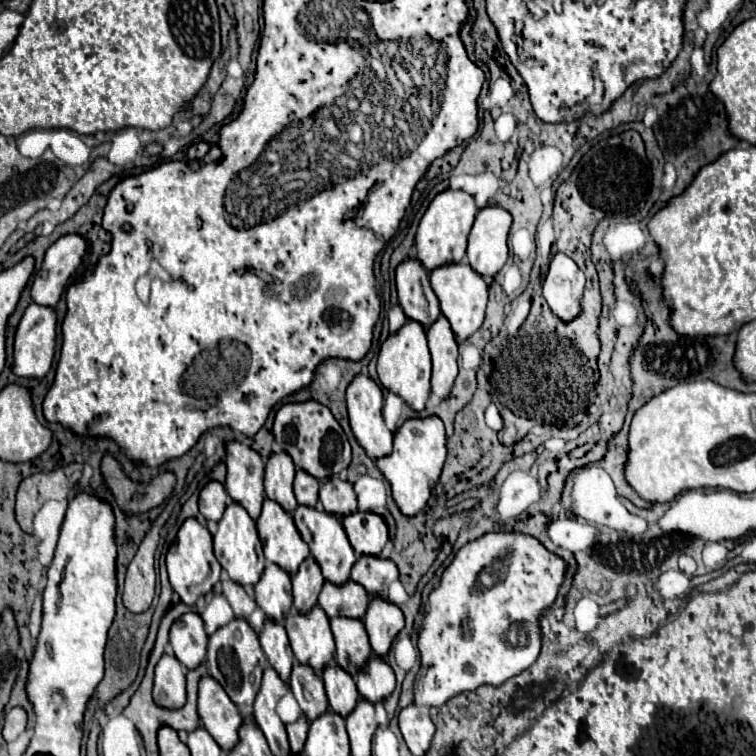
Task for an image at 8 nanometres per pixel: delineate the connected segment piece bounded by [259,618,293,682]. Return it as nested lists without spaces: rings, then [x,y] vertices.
[[[267,618],[265,626],[263,626],[261,634],[259,634],[259,642],[263,646],[263,652],[269,658],[269,664],[287,682],[287,678],[291,674],[291,668],[293,668],[293,652],[291,652],[291,646],[289,646],[285,626]]]

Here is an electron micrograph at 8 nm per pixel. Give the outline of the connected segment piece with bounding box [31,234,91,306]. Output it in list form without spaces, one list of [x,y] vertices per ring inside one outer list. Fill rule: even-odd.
[[[65,234],[49,246],[39,274],[31,286],[31,298],[43,306],[55,306],[71,282],[71,276],[83,264],[91,244],[81,234]]]

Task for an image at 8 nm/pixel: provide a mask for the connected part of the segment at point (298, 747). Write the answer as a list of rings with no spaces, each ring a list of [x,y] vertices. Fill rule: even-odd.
[[[301,716],[299,720],[287,724],[287,734],[289,734],[289,742],[291,742],[291,752],[301,752],[305,738],[307,738],[307,730],[309,730],[309,722],[305,716]]]

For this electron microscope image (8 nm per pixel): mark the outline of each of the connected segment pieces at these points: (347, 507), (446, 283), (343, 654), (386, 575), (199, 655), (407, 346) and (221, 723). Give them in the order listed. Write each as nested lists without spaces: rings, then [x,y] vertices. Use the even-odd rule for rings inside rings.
[[[331,478],[327,482],[321,482],[319,500],[325,512],[333,512],[339,518],[343,518],[347,512],[357,510],[357,494],[349,480]]]
[[[457,262],[457,264],[443,264],[443,266],[433,268],[429,272],[429,280],[431,280],[431,288],[435,290],[435,294],[439,298],[443,316],[447,316],[447,320],[451,322],[451,328],[453,328],[457,340],[463,342],[483,324],[483,318],[485,318],[487,284],[485,284],[483,276],[479,272],[475,272],[471,268],[471,264]]]
[[[335,616],[331,618],[331,630],[337,646],[335,658],[339,666],[345,668],[351,676],[355,676],[355,672],[359,672],[359,668],[371,656],[369,636],[363,628],[363,622],[359,618]]]
[[[359,556],[351,568],[351,580],[365,586],[371,596],[387,598],[387,588],[397,578],[399,572],[395,562],[381,556]]]
[[[187,612],[175,620],[169,630],[169,642],[181,664],[185,664],[189,670],[197,668],[207,650],[207,632],[201,616],[197,612]]]
[[[407,318],[405,324],[381,344],[379,360],[377,360],[377,374],[379,374],[381,384],[385,388],[393,390],[395,394],[399,394],[413,410],[425,408],[425,402],[431,392],[431,386],[429,386],[431,356],[429,356],[429,348],[427,348],[425,328],[419,322]]]
[[[203,676],[199,680],[199,700],[197,712],[201,724],[215,738],[215,742],[227,752],[235,746],[237,728],[241,724],[241,712],[231,702],[223,686],[213,676]]]

